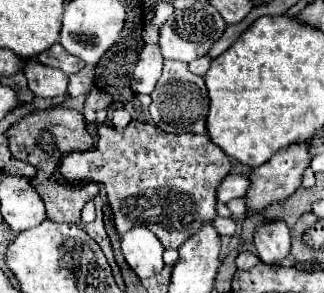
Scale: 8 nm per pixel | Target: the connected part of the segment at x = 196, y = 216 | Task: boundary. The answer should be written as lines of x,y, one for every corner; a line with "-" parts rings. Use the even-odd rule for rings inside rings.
106,110
96,113
97,130
100,133
98,145
88,153
70,153
68,157
64,157
60,165
62,177
70,183
104,183
104,187
108,189
108,202
114,213
114,225
120,235
128,233
134,227
146,227
160,239
164,249
178,249
180,243
184,243
192,233
196,233
202,227
202,223
214,219
204,217
204,211
216,211
216,187
230,171
228,157
220,149
216,149
216,145
208,141
206,135
172,135
164,133
160,127
140,121
132,121
126,129
114,129
104,125
106,119

